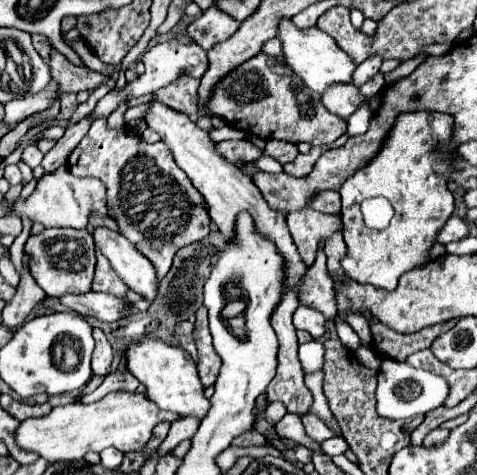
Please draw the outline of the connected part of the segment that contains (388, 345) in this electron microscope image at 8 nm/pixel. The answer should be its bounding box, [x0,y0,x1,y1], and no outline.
[370,318,458,362]

